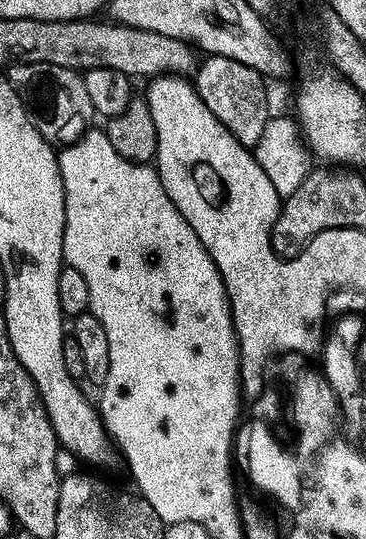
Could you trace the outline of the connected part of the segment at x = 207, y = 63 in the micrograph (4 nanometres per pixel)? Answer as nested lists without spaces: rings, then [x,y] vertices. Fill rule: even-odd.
[[[216,54],[204,57],[193,74],[195,91],[205,100],[205,108],[217,116],[217,120],[242,146],[254,148],[261,140],[261,132],[269,117],[267,90],[263,87],[264,75],[258,74],[241,60],[229,60],[229,56]],[[204,61],[204,62],[203,62]]]

